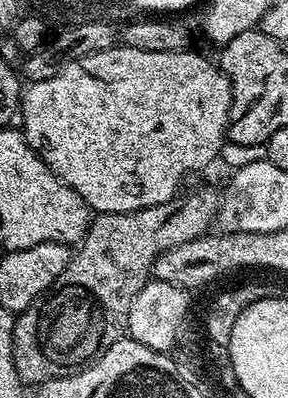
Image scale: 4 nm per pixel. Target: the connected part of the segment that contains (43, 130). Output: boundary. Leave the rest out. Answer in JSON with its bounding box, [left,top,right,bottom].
[21,45,231,214]

